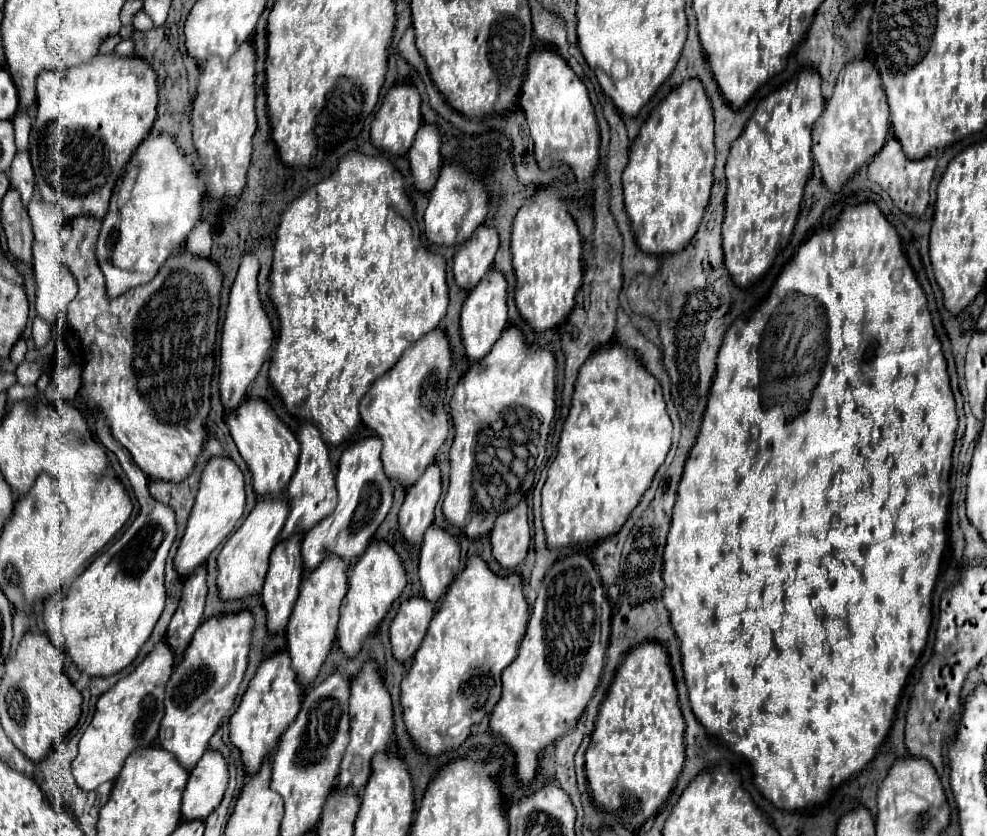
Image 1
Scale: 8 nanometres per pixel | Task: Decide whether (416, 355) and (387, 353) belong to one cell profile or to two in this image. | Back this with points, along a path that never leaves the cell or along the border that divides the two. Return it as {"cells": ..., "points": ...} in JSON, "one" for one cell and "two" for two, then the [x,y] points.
{"cells":"two","points":[[370,389],[372,383],[379,376],[386,374],[403,357],[403,354],[411,346],[415,345],[415,342],[431,333],[435,328],[440,327]]}

